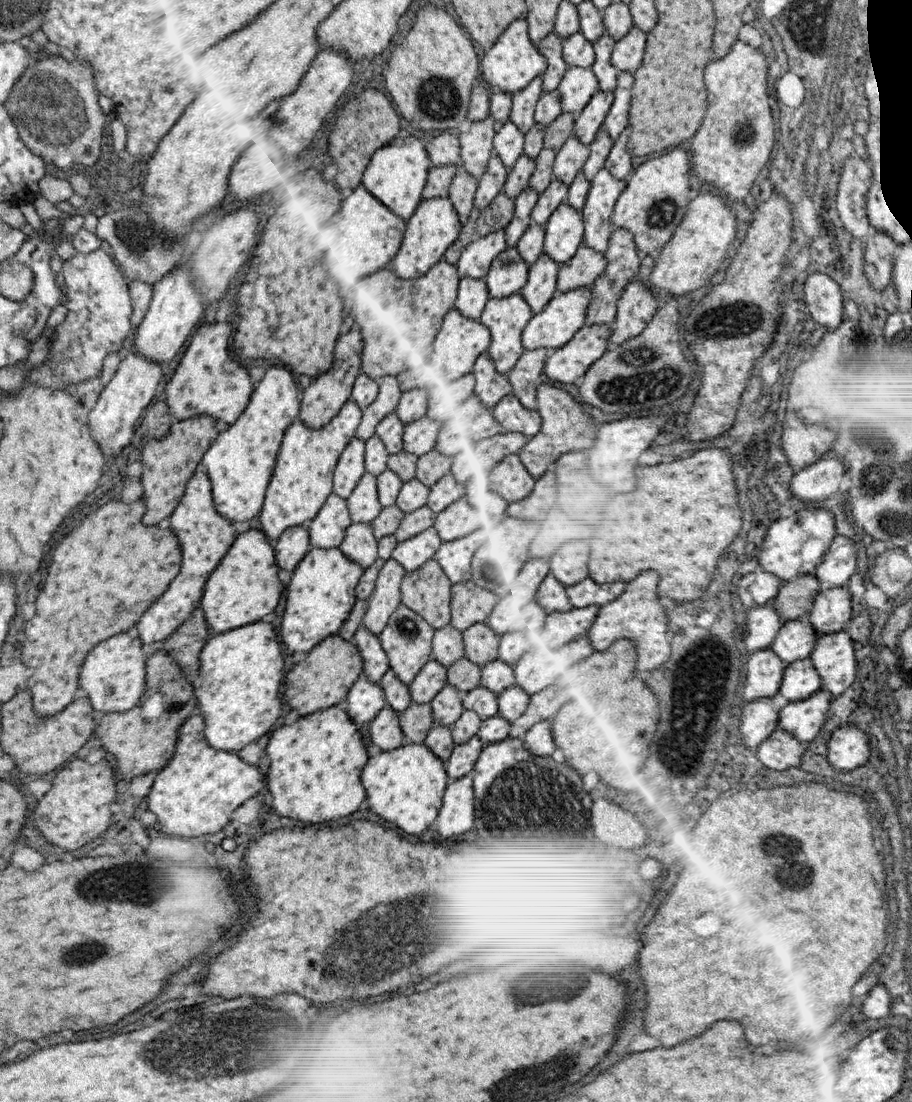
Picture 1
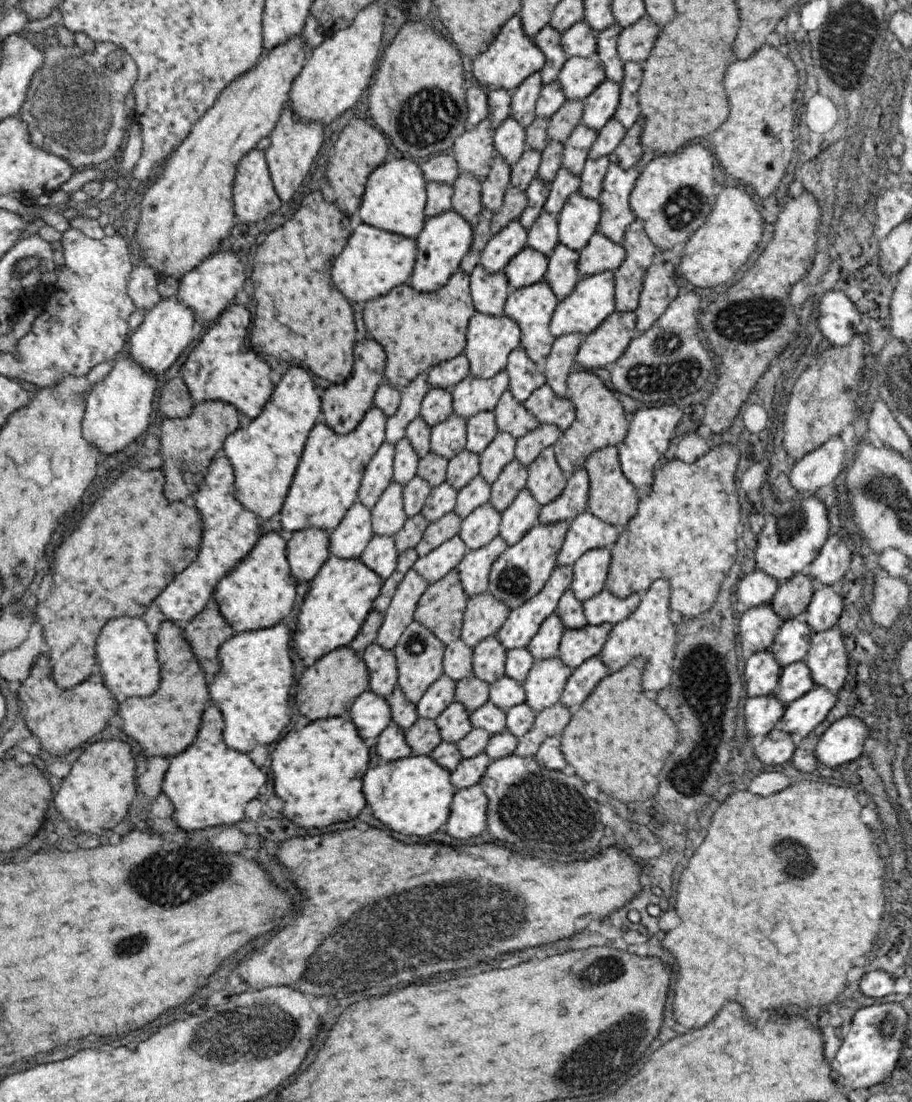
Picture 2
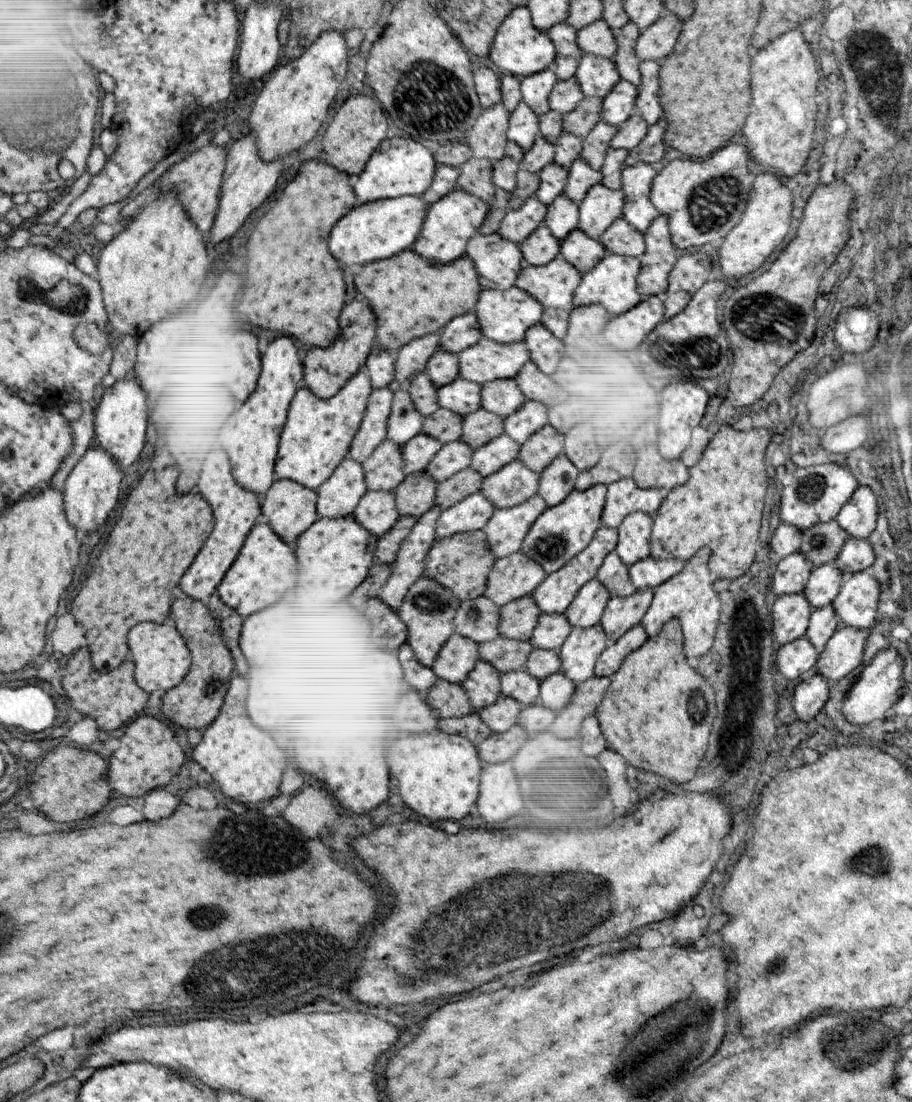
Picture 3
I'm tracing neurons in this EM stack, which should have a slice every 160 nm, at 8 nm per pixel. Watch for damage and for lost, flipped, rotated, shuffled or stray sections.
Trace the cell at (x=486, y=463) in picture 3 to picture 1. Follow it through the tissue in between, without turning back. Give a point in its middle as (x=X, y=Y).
(x=447, y=490)

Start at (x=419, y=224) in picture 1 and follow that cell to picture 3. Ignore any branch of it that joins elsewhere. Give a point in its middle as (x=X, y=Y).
(x=457, y=216)

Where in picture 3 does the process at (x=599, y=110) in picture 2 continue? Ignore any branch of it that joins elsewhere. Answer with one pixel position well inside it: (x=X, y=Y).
(x=619, y=104)

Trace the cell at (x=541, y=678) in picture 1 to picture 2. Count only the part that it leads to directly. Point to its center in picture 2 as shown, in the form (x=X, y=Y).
(x=545, y=681)

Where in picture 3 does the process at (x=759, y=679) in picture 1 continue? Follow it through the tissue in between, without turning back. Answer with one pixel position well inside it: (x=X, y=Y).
(x=790, y=614)

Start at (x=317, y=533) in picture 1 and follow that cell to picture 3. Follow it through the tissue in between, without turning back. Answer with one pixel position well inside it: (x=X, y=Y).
(x=339, y=495)

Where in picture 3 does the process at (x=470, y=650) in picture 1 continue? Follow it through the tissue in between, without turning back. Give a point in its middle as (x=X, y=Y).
(x=517, y=619)

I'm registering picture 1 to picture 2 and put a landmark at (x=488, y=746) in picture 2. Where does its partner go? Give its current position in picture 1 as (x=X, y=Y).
(x=489, y=721)

